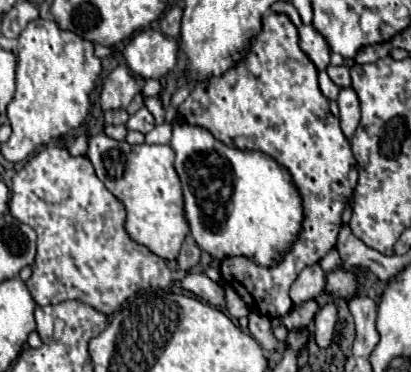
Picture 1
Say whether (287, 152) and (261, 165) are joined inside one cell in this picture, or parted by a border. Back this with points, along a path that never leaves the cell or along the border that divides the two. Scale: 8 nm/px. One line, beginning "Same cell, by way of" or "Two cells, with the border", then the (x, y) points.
Two cells, with the border (228, 145), (228, 147), (235, 147), (244, 151), (259, 151), (272, 157), (280, 167), (286, 169), (290, 174), (291, 184), (294, 184), (298, 191)

